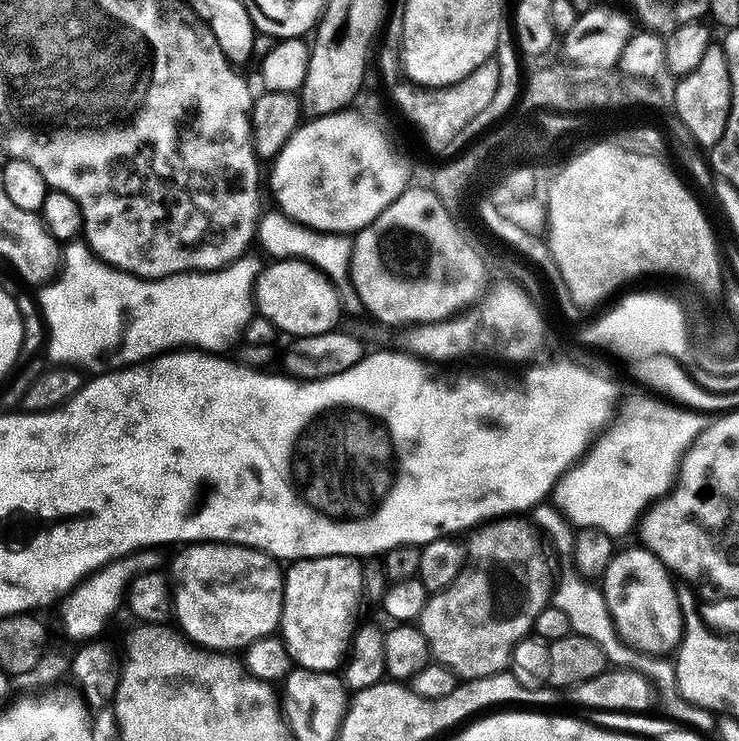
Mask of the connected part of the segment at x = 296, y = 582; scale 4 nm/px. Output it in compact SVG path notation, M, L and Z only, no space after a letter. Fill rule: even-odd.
M315 556L309 560L291 561L284 572L284 605L278 632L286 650L292 655L293 665L315 672L336 672L349 655L358 624L356 611L360 608L363 595L362 564L355 556Z

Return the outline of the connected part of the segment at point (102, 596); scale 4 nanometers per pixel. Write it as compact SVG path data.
M148 550L133 552L130 556L123 556L121 560L109 560L103 568L93 572L91 576L85 576L59 605L65 634L75 642L88 642L99 637L96 635L107 626L108 619L125 603L130 581L153 567L152 555Z

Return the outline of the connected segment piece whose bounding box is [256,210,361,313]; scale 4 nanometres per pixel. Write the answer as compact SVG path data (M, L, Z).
M279 210L265 211L256 224L256 240L272 260L304 260L312 264L335 286L345 313L361 311L360 299L352 285L352 241L353 237L339 232L320 232L291 220Z

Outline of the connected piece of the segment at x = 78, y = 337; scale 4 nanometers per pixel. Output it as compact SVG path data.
M68 242L62 248L62 267L58 275L51 282L43 285L38 292L38 303L46 325L46 353L56 366L75 366L77 369L96 368L100 363L108 364L109 369L126 368L130 364L142 364L145 360L151 360L152 357L161 355L169 350L192 350L208 352L210 336L218 336L216 330L220 322L238 322L246 318L253 318L254 315L254 293L256 290L256 279L260 277L262 260L253 254L245 254L238 257L233 264L227 264L225 268L217 268L214 272L179 272L173 276L167 276L161 280L144 280L140 276L132 276L120 268L113 268L105 260L101 260L87 243Z

